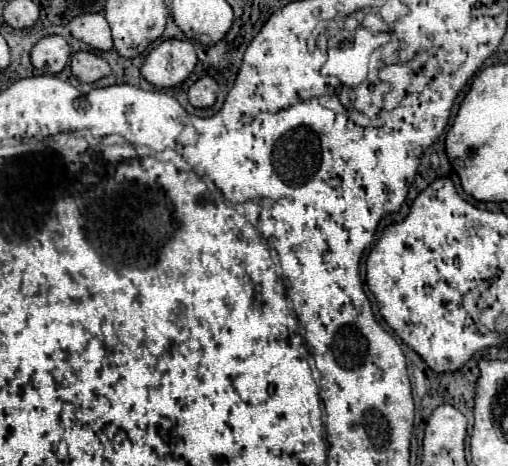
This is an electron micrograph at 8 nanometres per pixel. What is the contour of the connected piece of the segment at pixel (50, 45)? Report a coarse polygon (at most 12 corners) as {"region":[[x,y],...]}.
{"region":[[46,36],[32,48],[32,64],[58,74],[70,58],[62,36]]}

